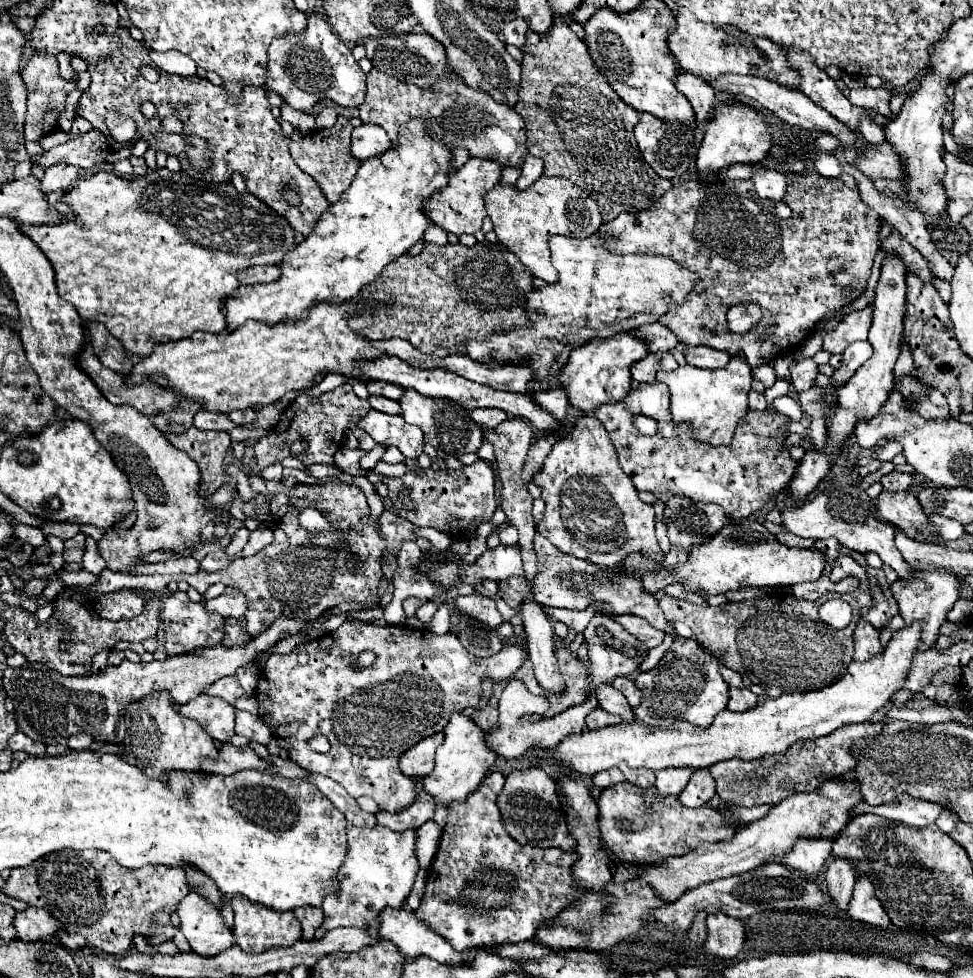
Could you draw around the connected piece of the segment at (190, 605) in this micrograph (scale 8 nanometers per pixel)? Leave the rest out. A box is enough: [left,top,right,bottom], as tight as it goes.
[162,591,224,655]

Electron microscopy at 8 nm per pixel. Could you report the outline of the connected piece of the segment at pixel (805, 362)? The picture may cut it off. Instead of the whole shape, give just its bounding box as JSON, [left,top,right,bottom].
[790,359,818,393]

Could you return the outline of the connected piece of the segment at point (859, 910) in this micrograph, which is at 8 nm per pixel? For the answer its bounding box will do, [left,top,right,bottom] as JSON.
[848,877,890,927]

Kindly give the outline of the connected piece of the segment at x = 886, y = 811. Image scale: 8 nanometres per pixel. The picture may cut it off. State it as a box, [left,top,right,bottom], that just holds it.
[852,793,942,827]

